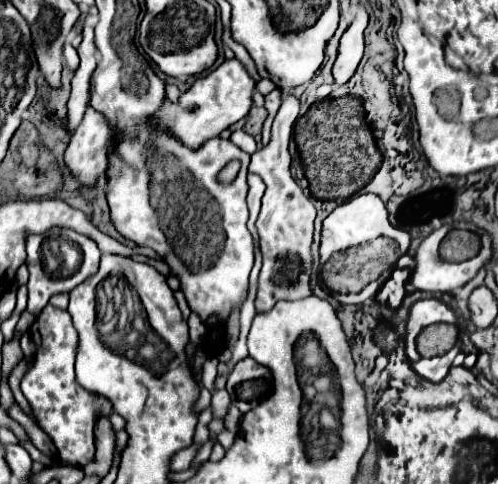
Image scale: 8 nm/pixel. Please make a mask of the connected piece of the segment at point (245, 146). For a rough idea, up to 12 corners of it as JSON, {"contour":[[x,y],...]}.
{"contour":[[234,131],[230,140],[249,155],[257,151],[254,137]]}

